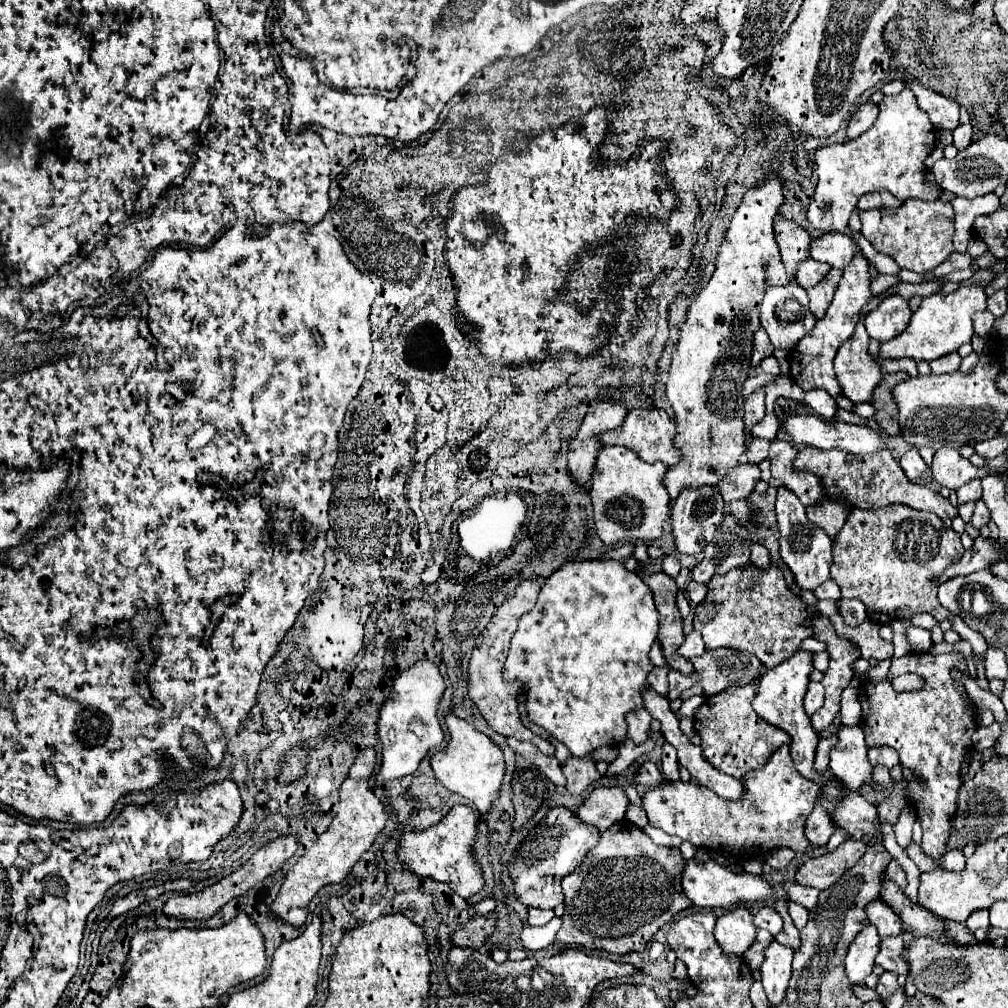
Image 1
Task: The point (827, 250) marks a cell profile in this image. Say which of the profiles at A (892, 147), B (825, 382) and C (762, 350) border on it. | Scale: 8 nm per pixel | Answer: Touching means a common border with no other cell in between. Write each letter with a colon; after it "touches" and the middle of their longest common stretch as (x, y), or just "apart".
A: touches (832, 232)
B: touches (851, 260)
C: apart

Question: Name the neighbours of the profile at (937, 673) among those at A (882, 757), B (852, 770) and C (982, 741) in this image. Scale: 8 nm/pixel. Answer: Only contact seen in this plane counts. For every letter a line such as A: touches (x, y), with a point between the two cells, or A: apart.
A: touches (890, 748)
B: touches (865, 740)
C: touches (971, 738)

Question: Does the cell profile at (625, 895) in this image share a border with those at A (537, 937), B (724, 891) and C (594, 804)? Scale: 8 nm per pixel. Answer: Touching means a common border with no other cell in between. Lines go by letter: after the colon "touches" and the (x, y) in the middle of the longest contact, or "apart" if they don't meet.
A: touches (557, 930)
B: touches (682, 887)
C: touches (611, 826)

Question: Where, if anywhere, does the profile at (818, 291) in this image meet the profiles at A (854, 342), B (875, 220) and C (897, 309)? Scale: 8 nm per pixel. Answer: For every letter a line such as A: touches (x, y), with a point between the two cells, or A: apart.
A: apart
B: apart
C: apart

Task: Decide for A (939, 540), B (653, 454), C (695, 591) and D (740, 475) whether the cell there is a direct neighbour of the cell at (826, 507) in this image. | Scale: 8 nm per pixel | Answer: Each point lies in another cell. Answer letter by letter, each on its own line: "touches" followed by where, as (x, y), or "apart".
A: touches (842, 525)
B: apart
C: apart
D: apart

